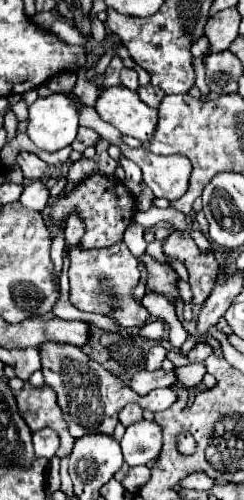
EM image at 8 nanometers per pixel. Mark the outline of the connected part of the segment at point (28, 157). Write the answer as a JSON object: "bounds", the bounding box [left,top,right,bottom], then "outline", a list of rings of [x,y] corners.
{"bounds":[17,151,49,181],"outline":[[[21,151],[19,153],[17,163],[21,165],[25,179],[29,179],[29,181],[43,179],[45,173],[47,173],[47,169],[49,169],[49,165],[41,157],[37,157],[35,153],[27,153],[27,151]]]}

